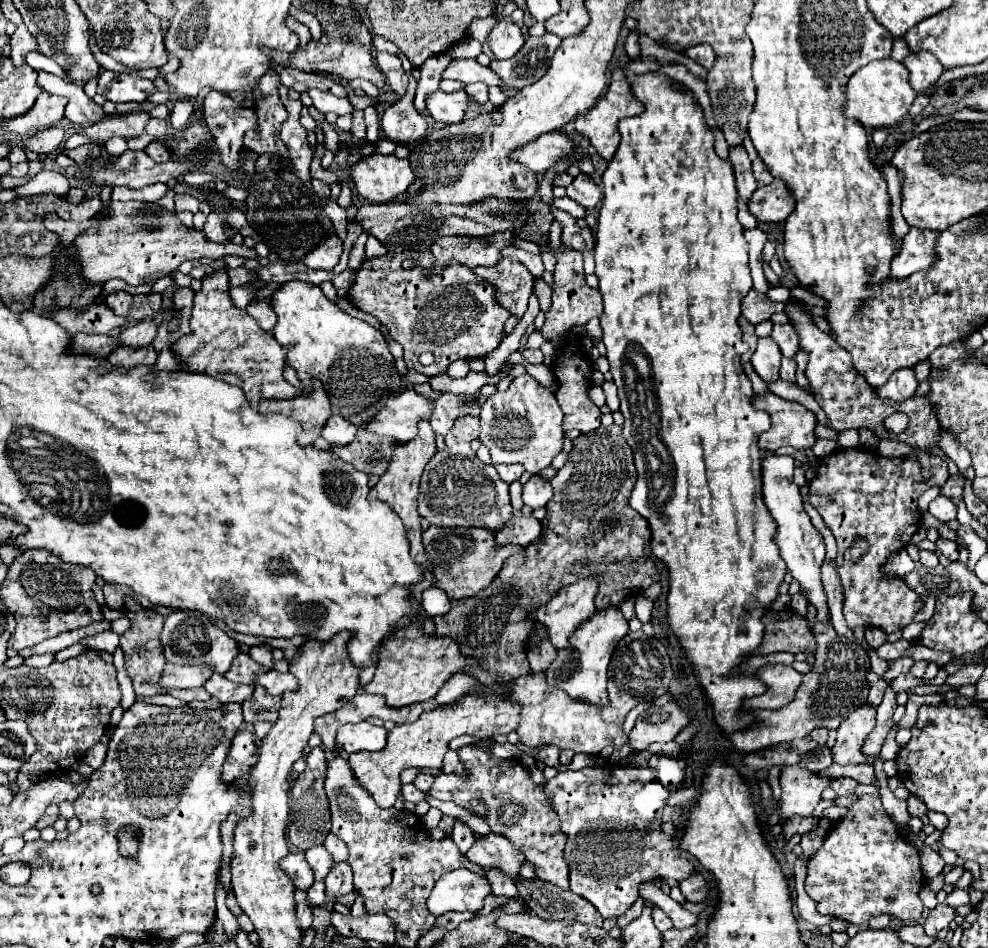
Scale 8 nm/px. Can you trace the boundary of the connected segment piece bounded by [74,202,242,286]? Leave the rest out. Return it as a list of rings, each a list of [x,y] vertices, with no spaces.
[[[112,202],[100,212],[106,216],[106,220],[88,228],[74,242],[80,252],[76,262],[82,266],[82,276],[86,276],[90,284],[102,284],[110,278],[120,278],[132,286],[138,286],[152,282],[162,274],[172,274],[186,260],[220,258],[226,254],[242,256],[242,246],[232,242],[212,242],[202,230],[186,228],[176,216],[156,204],[150,208],[148,202]]]

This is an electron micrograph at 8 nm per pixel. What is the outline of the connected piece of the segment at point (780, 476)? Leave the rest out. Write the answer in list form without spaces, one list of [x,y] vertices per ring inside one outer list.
[[[766,454],[762,460],[762,498],[764,498],[764,504],[776,524],[774,542],[780,548],[782,560],[786,562],[790,574],[800,582],[800,588],[804,590],[808,602],[816,608],[818,620],[830,622],[826,594],[824,594],[822,580],[820,580],[820,566],[822,566],[824,554],[826,554],[824,540],[822,540],[822,534],[812,526],[808,514],[804,512],[800,488],[794,484],[792,472],[794,472],[794,458]]]

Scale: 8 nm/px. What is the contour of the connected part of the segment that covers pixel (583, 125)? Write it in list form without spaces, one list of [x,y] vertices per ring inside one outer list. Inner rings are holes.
[[[616,68],[616,70],[612,70],[612,78],[610,78],[610,86],[608,86],[606,94],[596,102],[594,108],[590,108],[590,112],[576,118],[576,130],[580,134],[584,134],[592,142],[592,146],[596,146],[596,150],[602,158],[610,160],[620,144],[618,122],[622,118],[628,118],[628,116],[638,116],[640,112],[644,112],[644,104],[636,96],[632,96],[632,88],[624,76],[624,70]]]

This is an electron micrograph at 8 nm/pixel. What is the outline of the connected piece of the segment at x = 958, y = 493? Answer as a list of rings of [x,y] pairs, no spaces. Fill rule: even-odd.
[[[950,476],[948,480],[946,480],[946,484],[940,488],[940,492],[946,496],[946,498],[950,498],[952,502],[960,502],[962,500],[962,492],[964,492],[964,482],[966,482],[966,478],[964,476]]]

